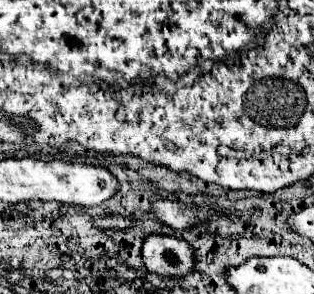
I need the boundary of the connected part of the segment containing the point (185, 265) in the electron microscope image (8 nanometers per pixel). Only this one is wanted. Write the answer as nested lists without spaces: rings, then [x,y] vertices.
[[[150,235],[142,247],[144,265],[148,271],[162,277],[186,277],[194,269],[192,247],[178,237]]]

